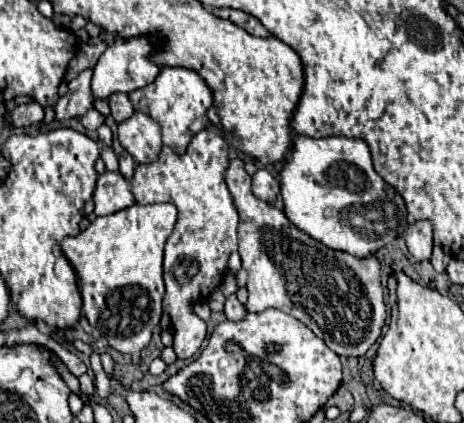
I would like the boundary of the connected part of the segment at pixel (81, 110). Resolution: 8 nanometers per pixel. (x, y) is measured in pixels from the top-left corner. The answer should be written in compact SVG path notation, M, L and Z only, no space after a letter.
M85 69L73 81L69 81L69 91L55 103L55 121L79 119L93 107L91 79L93 69Z

